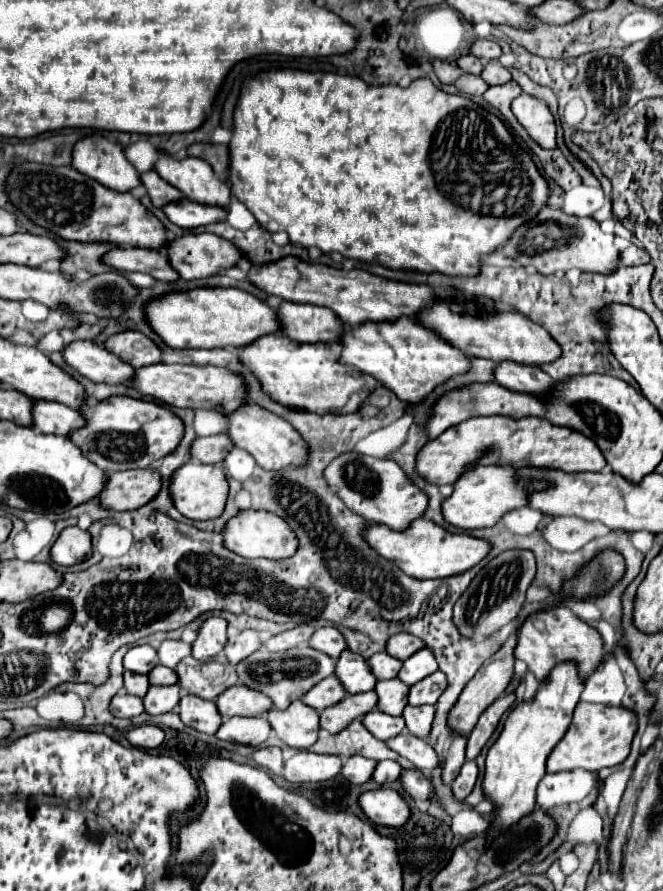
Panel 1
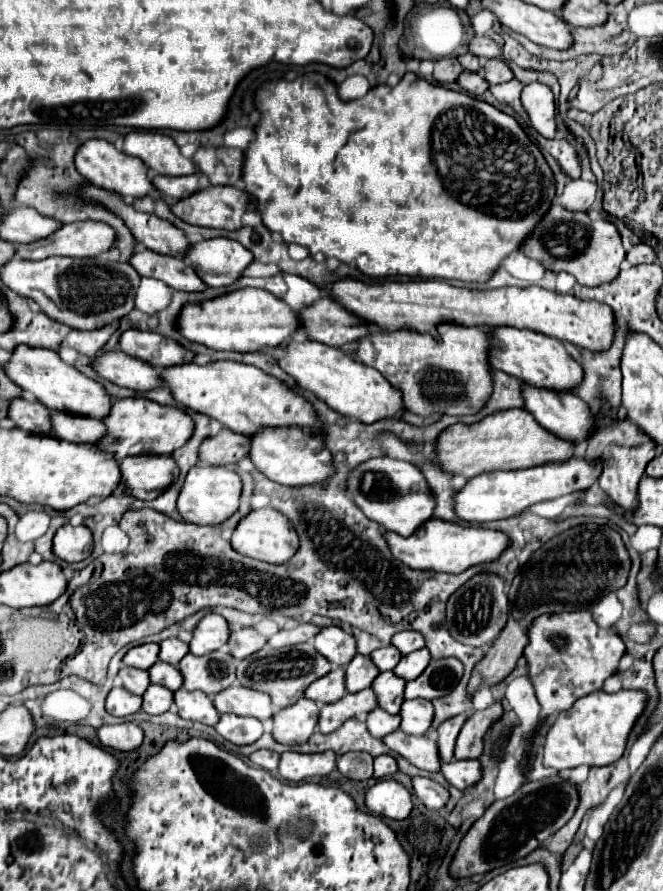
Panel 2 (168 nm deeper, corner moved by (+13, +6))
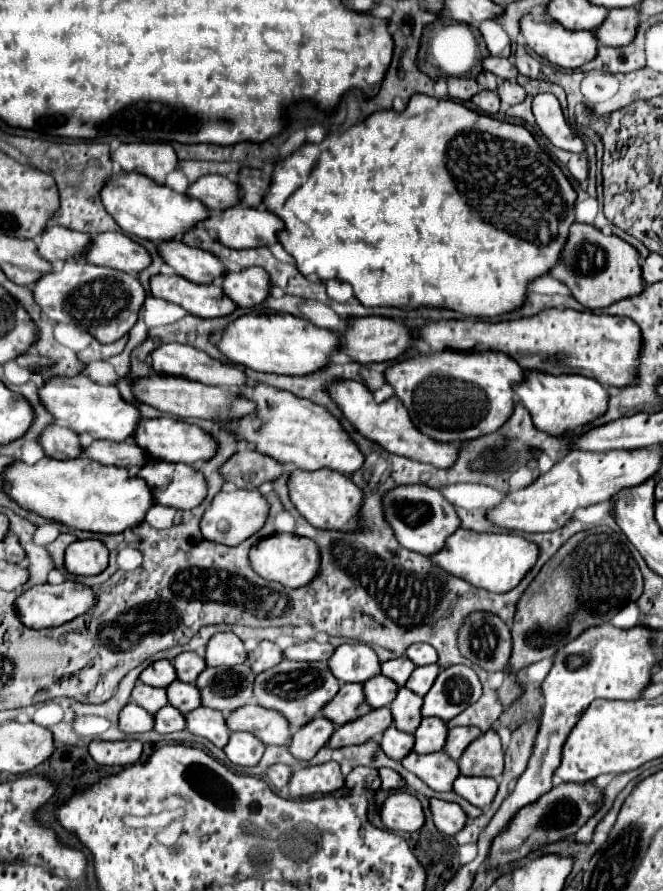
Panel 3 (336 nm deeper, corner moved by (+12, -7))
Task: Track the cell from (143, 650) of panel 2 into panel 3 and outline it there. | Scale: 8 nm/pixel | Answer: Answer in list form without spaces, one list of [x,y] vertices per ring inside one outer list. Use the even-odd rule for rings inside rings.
[[[155,661],[151,663],[143,673],[141,673],[141,681],[153,687],[169,687],[173,681],[177,679],[175,667],[171,665],[171,661]]]

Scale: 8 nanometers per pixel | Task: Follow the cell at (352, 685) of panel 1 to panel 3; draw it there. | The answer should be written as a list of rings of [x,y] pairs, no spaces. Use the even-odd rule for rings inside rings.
[[[385,675],[373,677],[363,687],[367,693],[367,701],[371,701],[371,705],[375,705],[375,707],[389,707],[399,691],[399,685],[391,679],[387,679]]]

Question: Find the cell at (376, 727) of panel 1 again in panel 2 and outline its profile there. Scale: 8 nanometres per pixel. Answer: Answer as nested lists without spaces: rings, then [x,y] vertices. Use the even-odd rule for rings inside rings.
[[[374,708],[372,712],[368,712],[366,726],[368,726],[368,732],[374,738],[382,738],[382,736],[386,736],[388,732],[392,732],[392,730],[396,730],[400,726],[400,716],[388,714],[382,708]]]

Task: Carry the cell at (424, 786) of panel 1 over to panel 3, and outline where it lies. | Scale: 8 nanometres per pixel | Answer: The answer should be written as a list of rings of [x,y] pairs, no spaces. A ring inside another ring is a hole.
[[[431,799],[431,813],[433,813],[435,827],[445,835],[459,833],[467,823],[467,815],[463,813],[463,809],[457,803]]]

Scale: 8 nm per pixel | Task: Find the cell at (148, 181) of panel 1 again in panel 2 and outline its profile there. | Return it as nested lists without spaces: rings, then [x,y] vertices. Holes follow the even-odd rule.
[[[200,174],[194,176],[152,176],[152,184],[158,190],[160,196],[168,196],[168,198],[186,198],[192,192],[198,190],[198,178]]]

